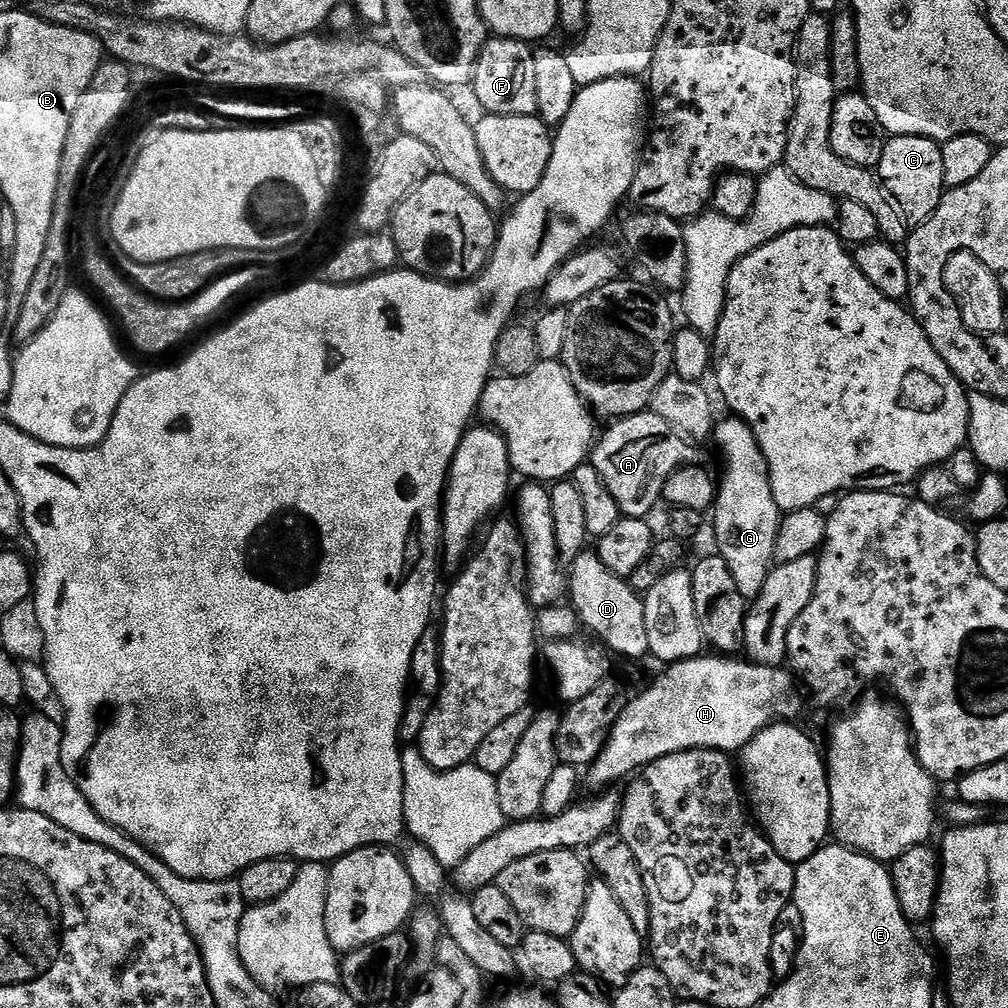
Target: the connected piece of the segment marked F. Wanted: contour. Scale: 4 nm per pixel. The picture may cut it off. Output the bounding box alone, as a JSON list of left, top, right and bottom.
[471,39,538,116]

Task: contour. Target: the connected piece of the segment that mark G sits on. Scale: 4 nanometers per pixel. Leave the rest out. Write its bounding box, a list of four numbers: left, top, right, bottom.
[714,418,782,602]

